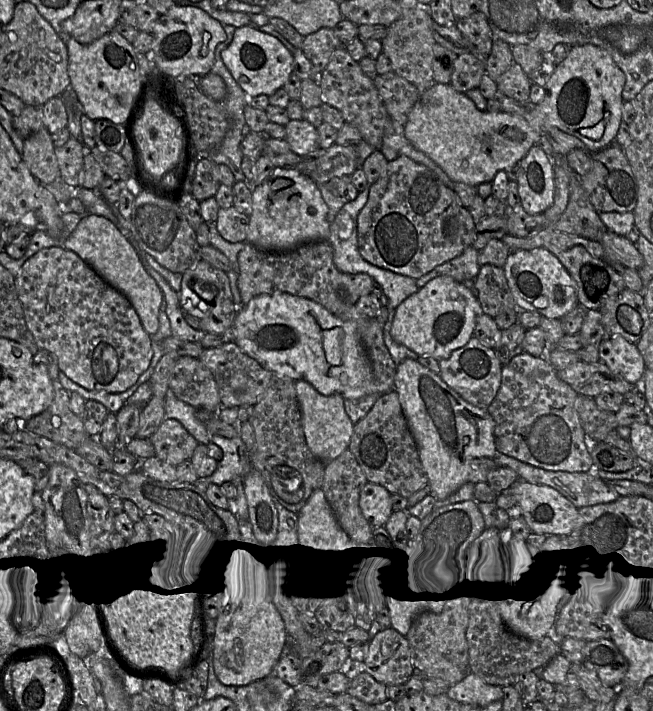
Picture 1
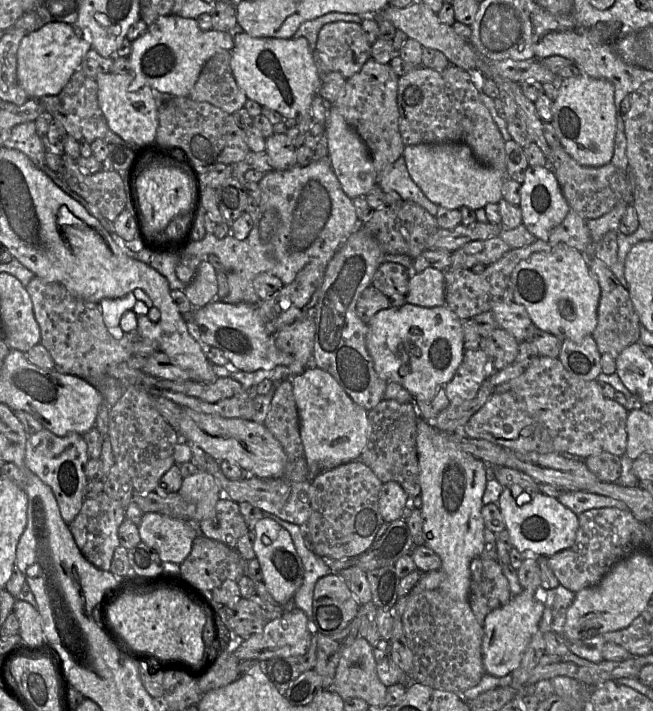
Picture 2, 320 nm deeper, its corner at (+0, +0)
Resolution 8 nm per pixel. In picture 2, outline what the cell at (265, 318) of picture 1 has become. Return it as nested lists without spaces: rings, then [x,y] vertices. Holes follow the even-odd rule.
[[[211,301],[195,309],[191,321],[194,322],[202,341],[220,349],[237,370],[245,372],[270,370],[293,362],[292,355],[277,348],[274,333],[270,332],[262,321],[257,305]]]

